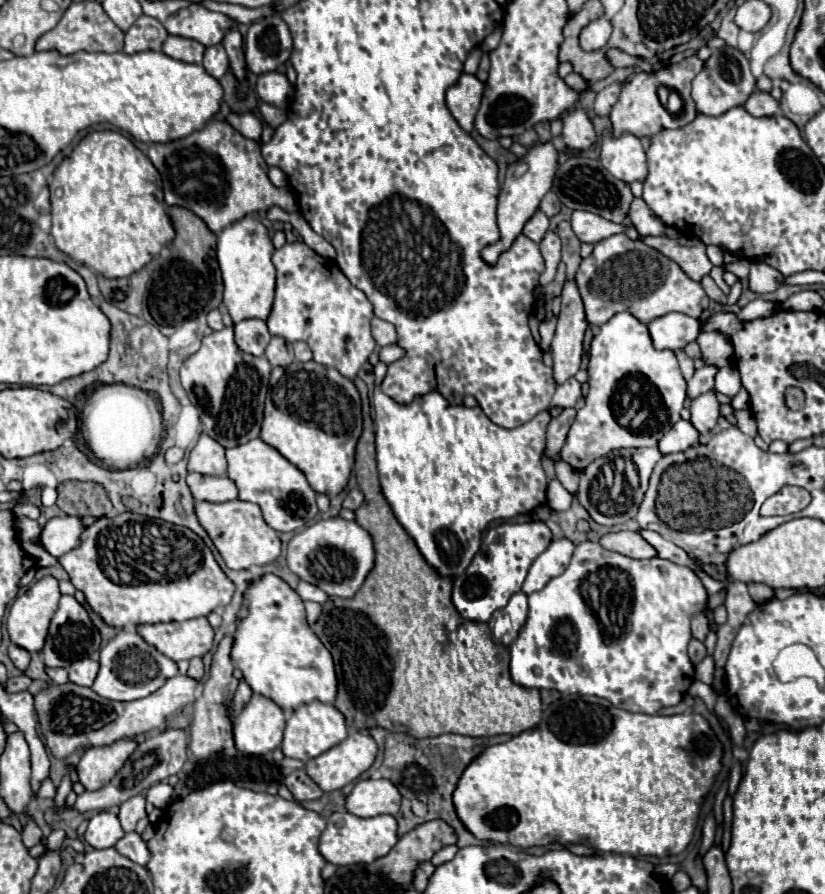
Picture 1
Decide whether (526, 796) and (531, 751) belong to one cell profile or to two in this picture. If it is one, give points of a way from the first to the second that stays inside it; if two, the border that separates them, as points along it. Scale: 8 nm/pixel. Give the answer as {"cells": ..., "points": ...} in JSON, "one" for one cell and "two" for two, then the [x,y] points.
{"cells":"one","points":[[525,774]]}

